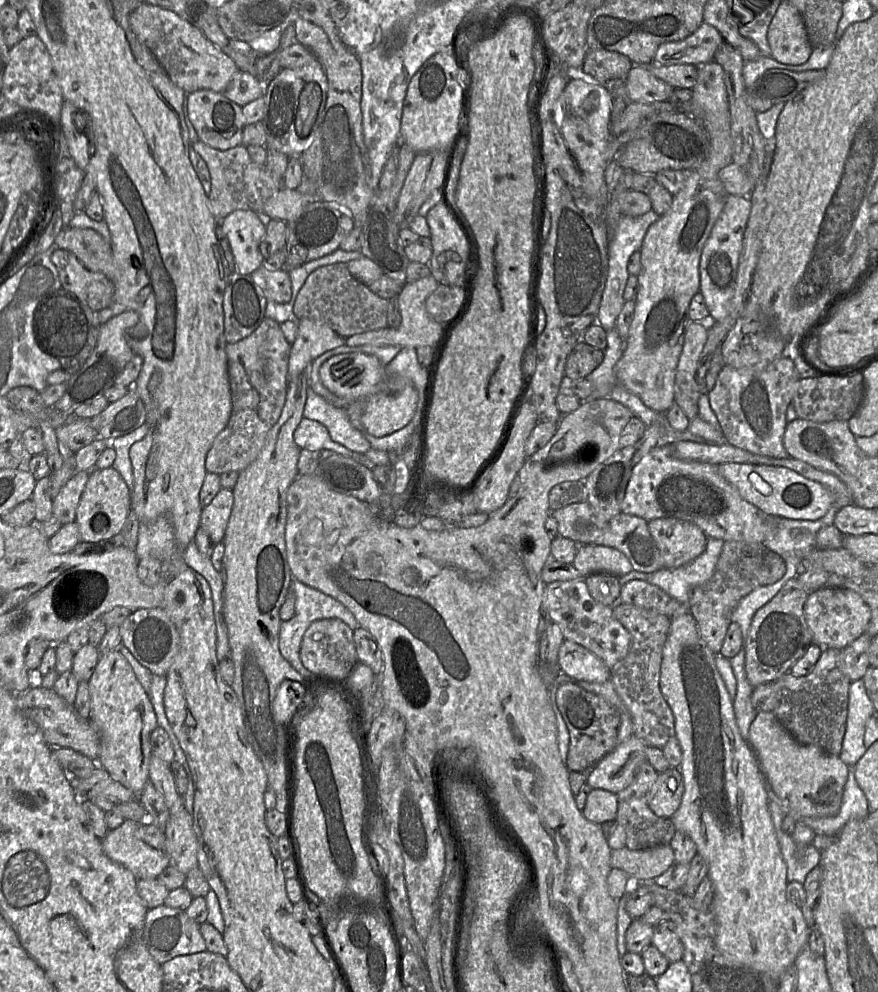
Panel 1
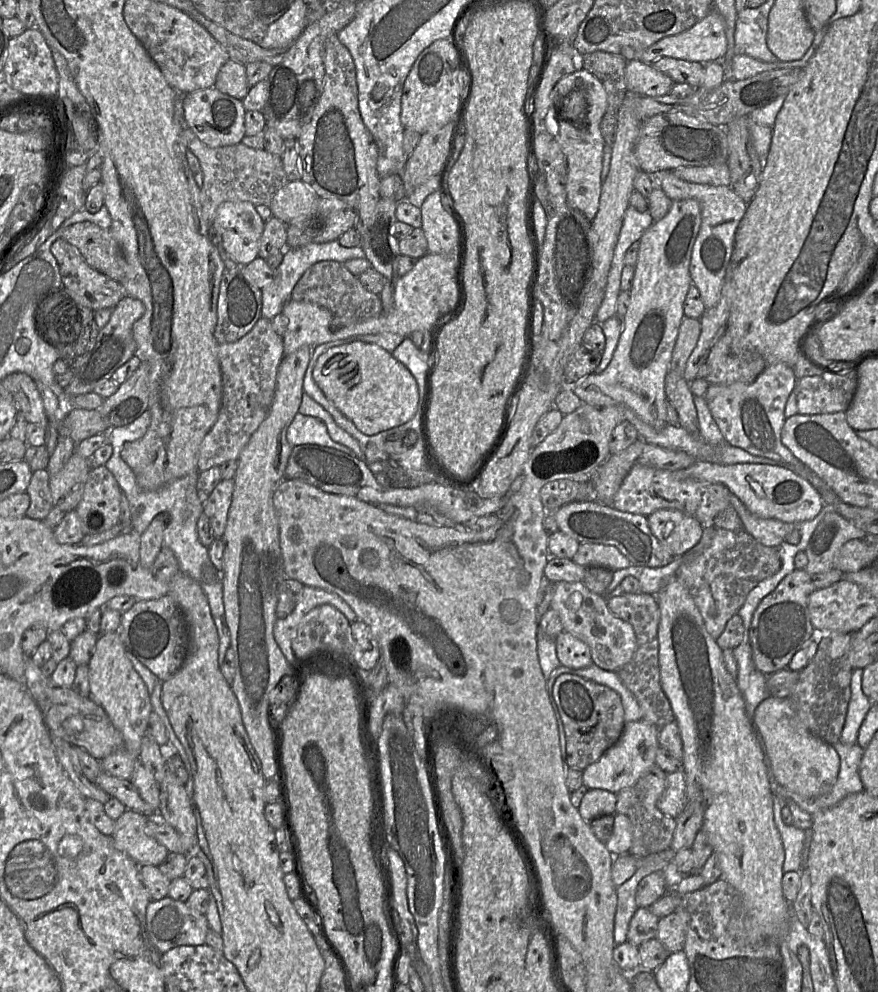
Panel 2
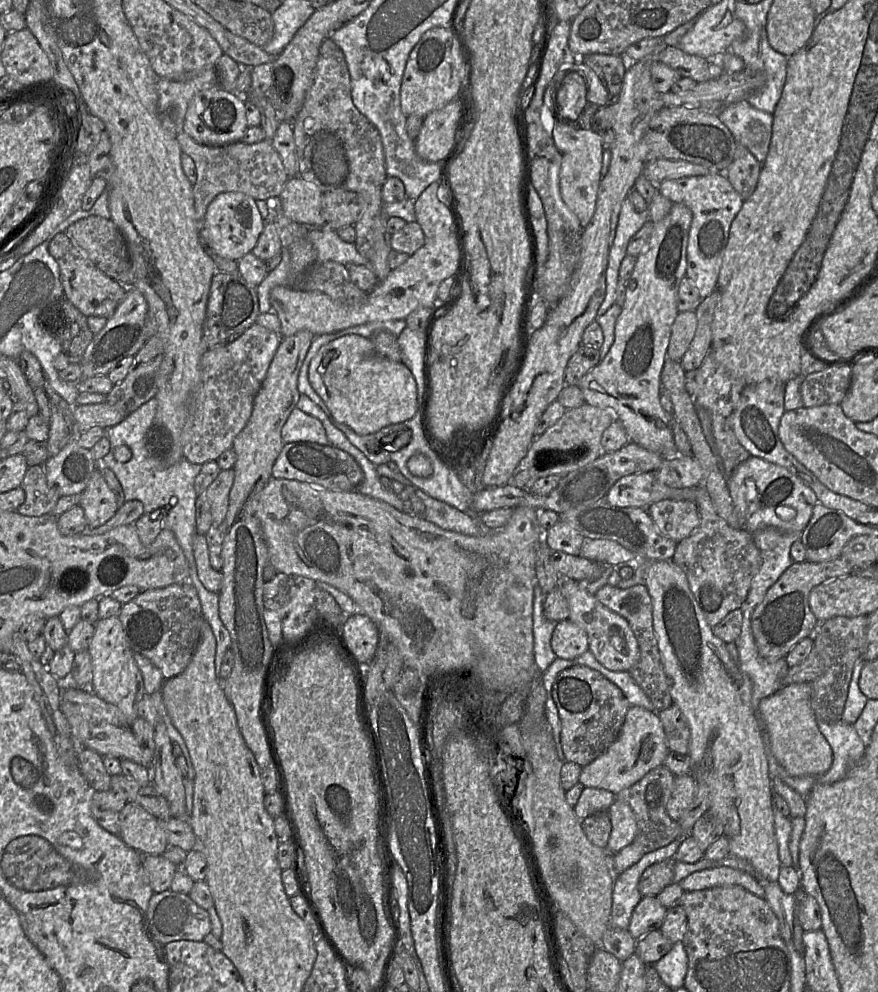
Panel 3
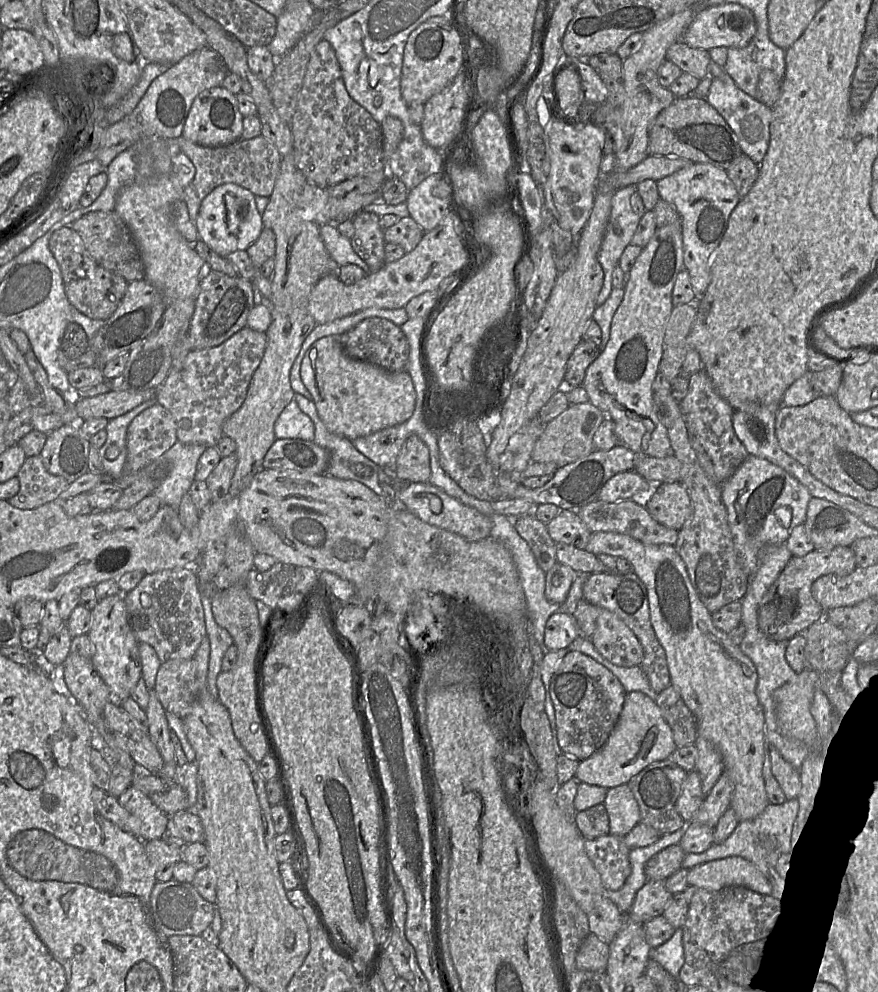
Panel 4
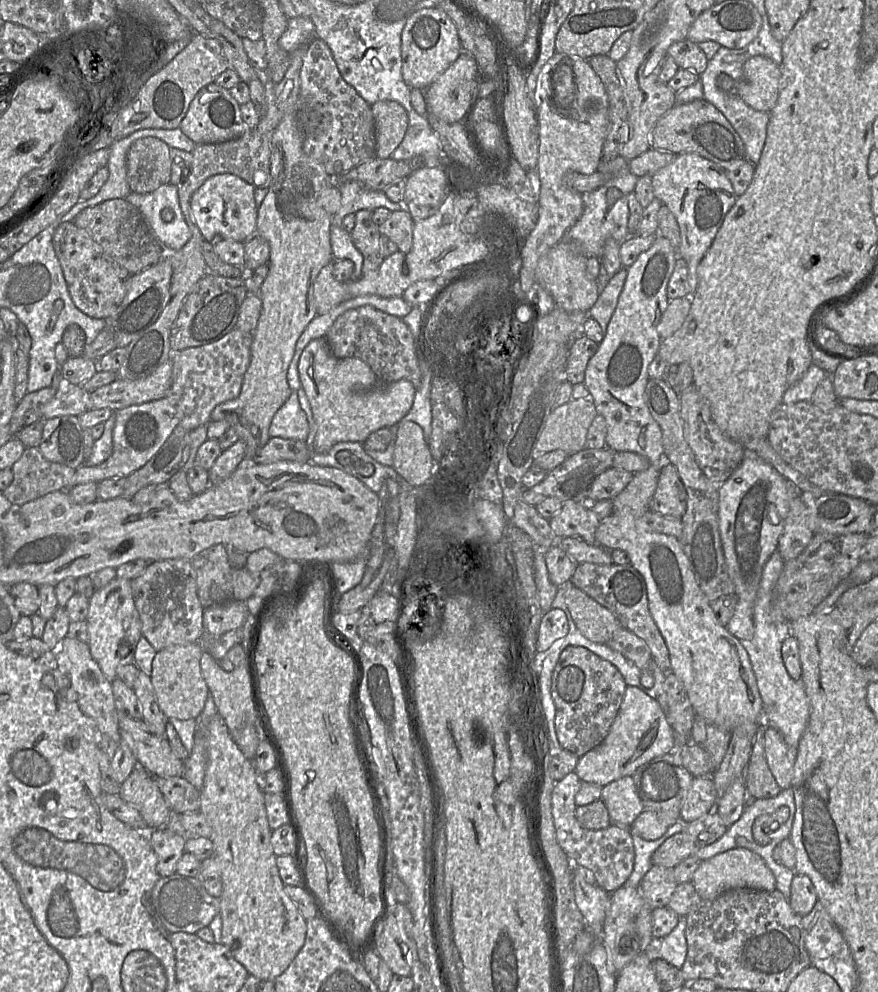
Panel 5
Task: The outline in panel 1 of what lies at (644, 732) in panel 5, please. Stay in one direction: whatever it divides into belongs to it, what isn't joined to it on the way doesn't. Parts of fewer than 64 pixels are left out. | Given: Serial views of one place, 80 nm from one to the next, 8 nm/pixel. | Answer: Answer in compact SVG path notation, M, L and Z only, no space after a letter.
M635 735L616 746L594 765L586 786L618 794L633 781L637 768L646 760L648 746Z

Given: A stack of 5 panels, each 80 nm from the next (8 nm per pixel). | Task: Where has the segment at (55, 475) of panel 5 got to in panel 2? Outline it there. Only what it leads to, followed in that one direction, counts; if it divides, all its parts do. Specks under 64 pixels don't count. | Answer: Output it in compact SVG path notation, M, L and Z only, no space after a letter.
M46 469L32 472L26 492L30 497L30 505L25 516L31 519L44 520L53 507L49 473Z

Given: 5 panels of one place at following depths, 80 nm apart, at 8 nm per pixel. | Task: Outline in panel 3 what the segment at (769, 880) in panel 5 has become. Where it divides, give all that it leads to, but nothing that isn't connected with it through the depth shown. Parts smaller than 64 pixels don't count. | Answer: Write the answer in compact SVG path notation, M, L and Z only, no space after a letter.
M714 865L695 872L684 878L679 885L685 892L736 885L760 898L765 897L762 882L753 873L728 865Z

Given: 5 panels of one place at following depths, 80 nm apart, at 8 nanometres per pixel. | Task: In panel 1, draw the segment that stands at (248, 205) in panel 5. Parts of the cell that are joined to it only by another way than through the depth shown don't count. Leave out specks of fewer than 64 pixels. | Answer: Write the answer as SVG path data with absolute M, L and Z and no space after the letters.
M235 210L220 223L233 252L237 271L250 275L263 263L259 245L266 234L266 226L253 210Z

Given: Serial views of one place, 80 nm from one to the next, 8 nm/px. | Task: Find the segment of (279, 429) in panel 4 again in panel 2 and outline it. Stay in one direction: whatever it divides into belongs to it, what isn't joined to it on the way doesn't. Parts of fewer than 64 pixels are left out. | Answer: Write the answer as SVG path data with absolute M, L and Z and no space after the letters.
M300 412L295 415L287 429L287 440L293 447L302 444L316 444L355 455L350 448L331 439L322 420Z

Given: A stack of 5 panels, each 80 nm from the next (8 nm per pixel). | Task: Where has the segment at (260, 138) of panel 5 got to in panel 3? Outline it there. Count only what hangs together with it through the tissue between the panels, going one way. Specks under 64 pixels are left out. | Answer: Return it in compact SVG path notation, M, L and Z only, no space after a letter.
M182 131L177 134L182 152L195 162L197 179L193 184L197 218L203 221L209 204L224 192L242 192L255 200L277 198L289 180L282 159L271 141L248 144L242 141L225 146L203 145Z

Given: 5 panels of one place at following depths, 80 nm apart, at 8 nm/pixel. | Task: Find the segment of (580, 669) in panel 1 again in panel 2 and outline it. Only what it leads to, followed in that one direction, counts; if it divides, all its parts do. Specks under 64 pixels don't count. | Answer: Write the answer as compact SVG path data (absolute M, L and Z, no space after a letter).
M563 630L556 638L556 656L561 665L582 669L593 664L589 646L571 633Z

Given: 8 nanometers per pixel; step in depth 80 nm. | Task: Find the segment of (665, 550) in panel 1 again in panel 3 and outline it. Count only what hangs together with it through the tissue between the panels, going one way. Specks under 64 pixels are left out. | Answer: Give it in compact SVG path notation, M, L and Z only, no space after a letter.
M665 499L646 510L658 531L676 543L690 536L700 524L695 502Z

